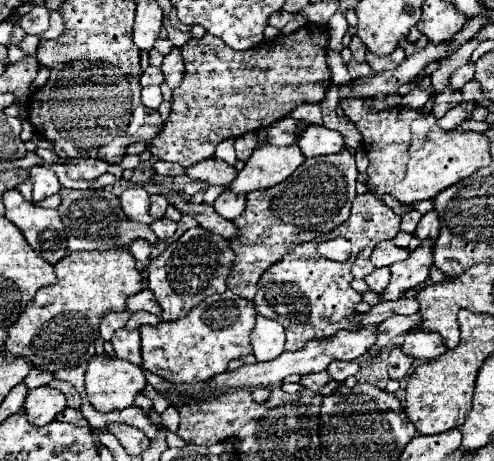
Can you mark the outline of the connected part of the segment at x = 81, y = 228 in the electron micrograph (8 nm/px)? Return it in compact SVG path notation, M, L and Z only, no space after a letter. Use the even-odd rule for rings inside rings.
M62 188L62 206L58 208L64 228L68 232L68 250L108 250L128 248L134 240L142 238L152 246L158 246L158 238L148 224L130 220L122 208L118 196L106 190L70 190Z

